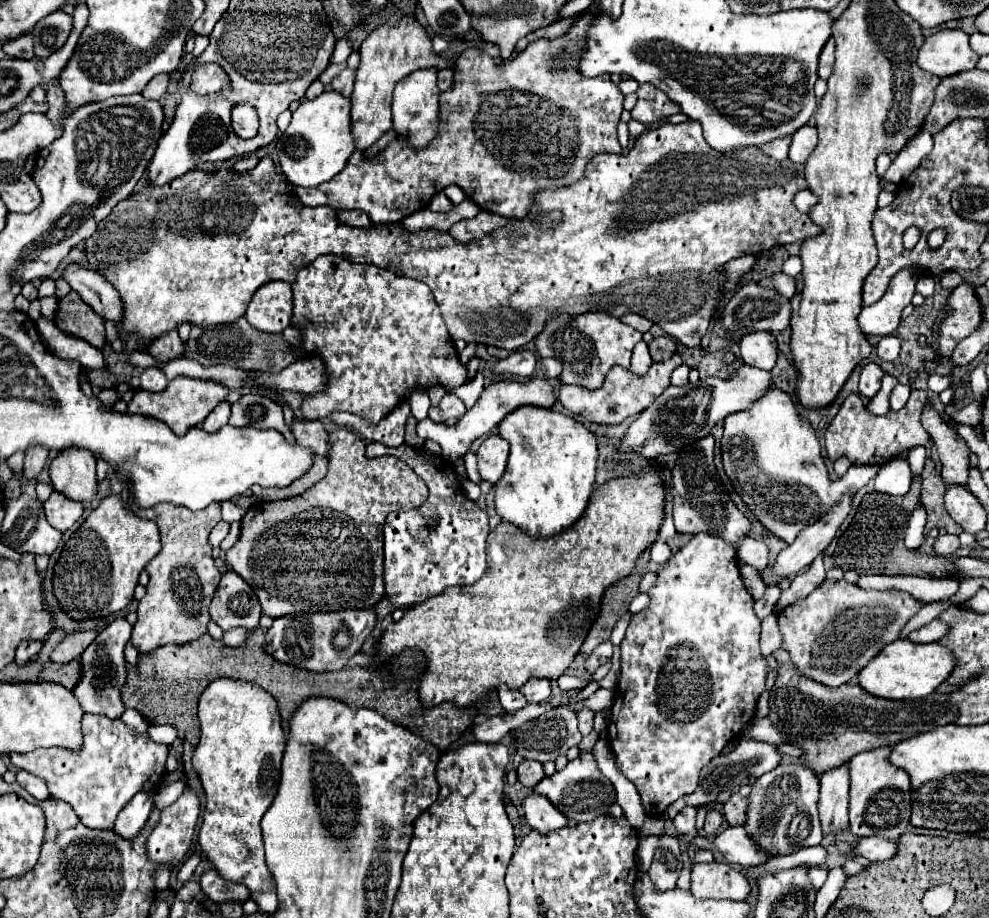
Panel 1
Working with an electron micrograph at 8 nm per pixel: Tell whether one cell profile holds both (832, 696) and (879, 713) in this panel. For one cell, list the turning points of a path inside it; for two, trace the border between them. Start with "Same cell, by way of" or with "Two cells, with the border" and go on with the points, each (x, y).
Same cell, by way of (859, 702)

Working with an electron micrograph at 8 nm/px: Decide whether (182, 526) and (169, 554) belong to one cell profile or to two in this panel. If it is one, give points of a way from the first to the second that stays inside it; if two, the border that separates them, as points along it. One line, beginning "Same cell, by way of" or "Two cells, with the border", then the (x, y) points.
Same cell, by way of (177, 541)

